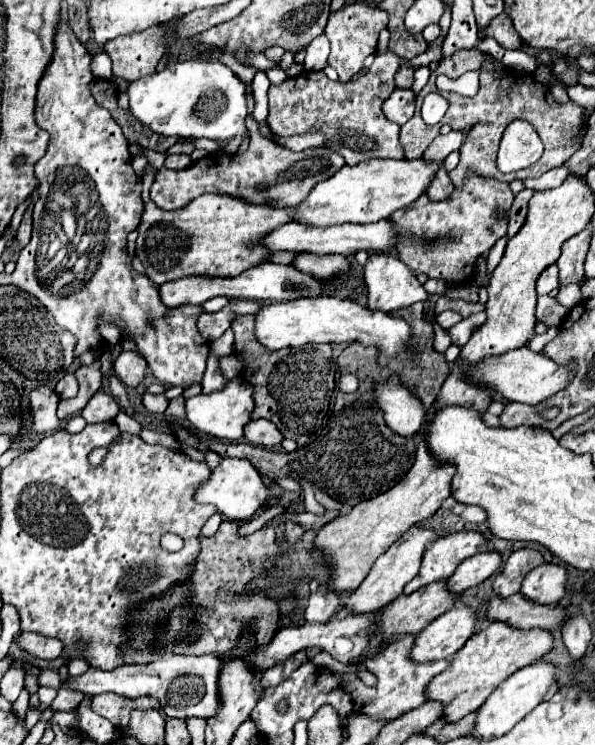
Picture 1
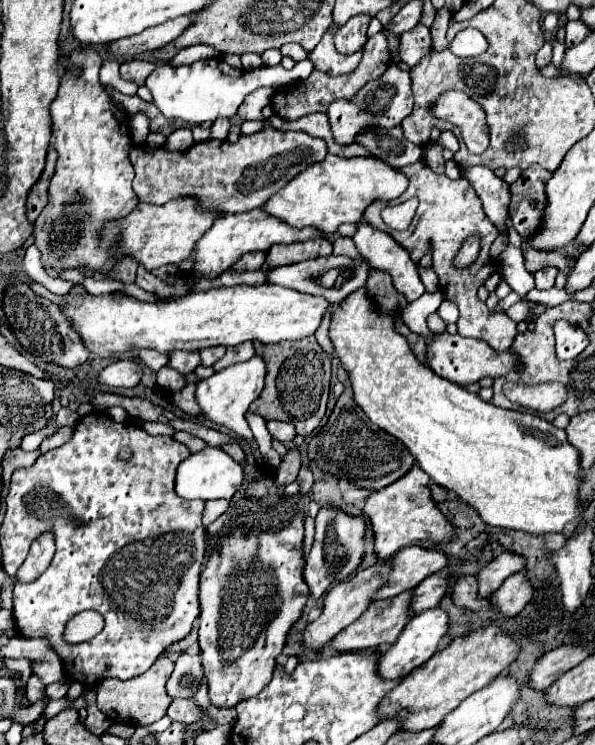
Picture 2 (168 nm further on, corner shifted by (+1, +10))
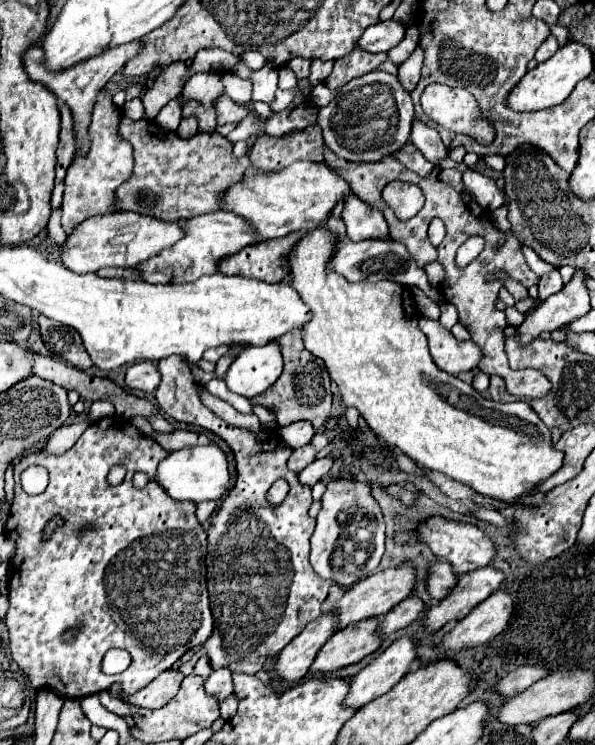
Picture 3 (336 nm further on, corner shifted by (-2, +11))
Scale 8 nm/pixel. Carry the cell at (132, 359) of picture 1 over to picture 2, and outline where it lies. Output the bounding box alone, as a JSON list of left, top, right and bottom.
[99,361,143,387]

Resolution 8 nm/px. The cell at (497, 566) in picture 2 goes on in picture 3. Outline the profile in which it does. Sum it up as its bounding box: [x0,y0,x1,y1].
[424,566,504,632]

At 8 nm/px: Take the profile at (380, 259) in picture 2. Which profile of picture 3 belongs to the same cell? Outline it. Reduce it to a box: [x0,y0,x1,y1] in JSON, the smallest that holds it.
[342,196,392,242]

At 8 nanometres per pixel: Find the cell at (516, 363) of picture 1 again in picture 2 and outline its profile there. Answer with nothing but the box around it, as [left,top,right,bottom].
[427,331,519,385]

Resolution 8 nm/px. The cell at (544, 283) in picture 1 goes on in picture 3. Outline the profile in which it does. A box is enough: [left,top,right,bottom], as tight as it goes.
[538,270,564,300]

